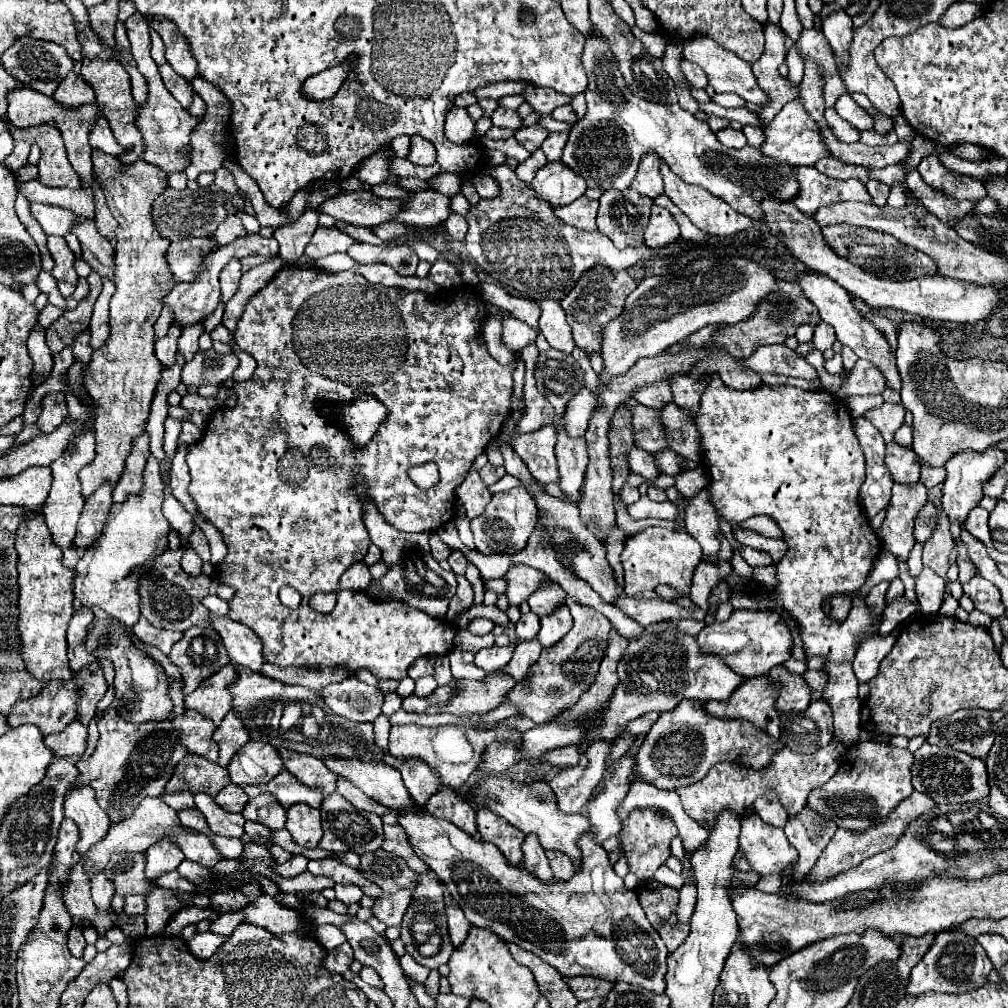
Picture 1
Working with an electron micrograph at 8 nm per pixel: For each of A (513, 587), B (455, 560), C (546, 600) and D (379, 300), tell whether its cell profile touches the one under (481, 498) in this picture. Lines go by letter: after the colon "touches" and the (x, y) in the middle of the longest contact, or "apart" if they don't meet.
A: apart
B: apart
C: apart
D: touches (460, 484)

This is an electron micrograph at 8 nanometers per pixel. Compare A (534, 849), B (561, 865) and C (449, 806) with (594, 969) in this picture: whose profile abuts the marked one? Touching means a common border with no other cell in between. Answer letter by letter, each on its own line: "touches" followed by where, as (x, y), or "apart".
A: touches (535, 874)
B: touches (564, 880)
C: touches (451, 823)

